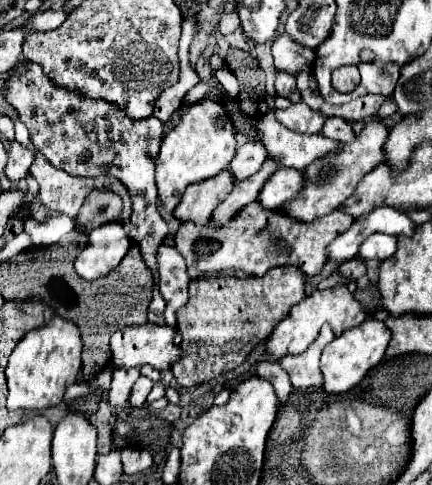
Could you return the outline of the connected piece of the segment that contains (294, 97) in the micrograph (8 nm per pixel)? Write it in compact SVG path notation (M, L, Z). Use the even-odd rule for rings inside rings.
M276 70L276 80L274 80L274 88L280 96L286 96L290 98L292 102L300 102L300 92L296 88L296 78L290 76L288 72L282 72L282 70Z

